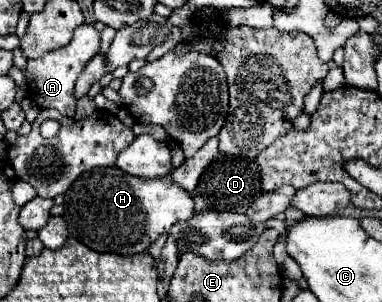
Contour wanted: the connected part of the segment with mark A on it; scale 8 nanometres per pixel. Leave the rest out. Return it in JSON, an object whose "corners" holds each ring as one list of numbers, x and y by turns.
{"corners":[[81,24,75,30,73,40,57,50,51,50,43,54,41,58,27,60,25,66,25,78,29,84,29,98,39,106,39,108,55,108,63,116,73,116,75,114,75,82,81,76,85,64,99,52,99,32,91,24]]}

